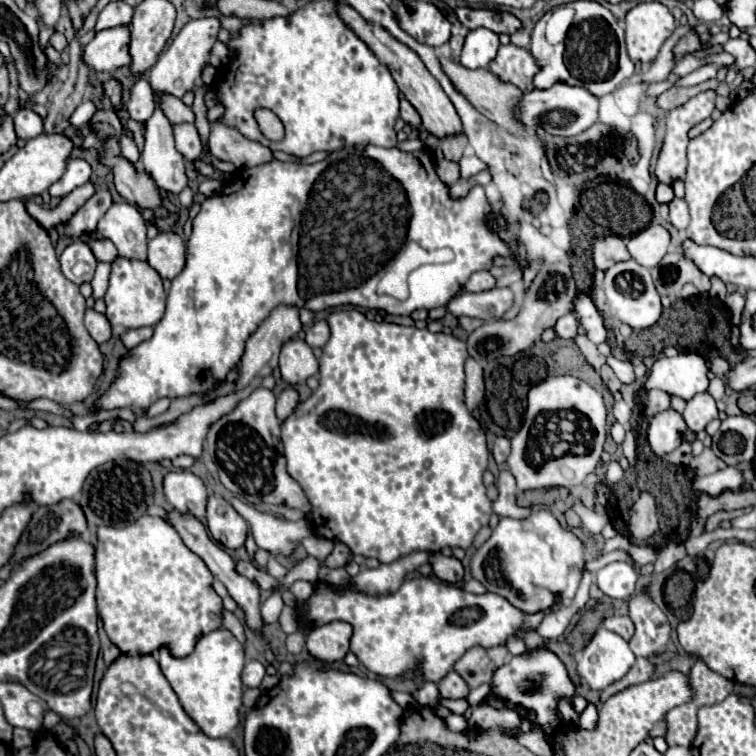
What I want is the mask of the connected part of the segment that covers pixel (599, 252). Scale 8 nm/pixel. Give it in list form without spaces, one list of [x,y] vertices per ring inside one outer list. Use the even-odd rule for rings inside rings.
[[[604,237],[604,239],[596,239],[594,241],[594,265],[596,269],[610,269],[612,265],[620,263],[620,261],[628,261],[630,253],[626,249],[626,243],[622,237]]]

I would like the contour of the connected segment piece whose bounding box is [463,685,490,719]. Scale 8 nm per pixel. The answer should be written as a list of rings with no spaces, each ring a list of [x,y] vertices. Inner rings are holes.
[[[480,685],[480,687],[476,687],[476,689],[472,689],[472,691],[468,693],[466,701],[469,703],[469,708],[463,714],[466,719],[470,718],[473,709],[488,695],[488,691],[490,691],[490,685]]]

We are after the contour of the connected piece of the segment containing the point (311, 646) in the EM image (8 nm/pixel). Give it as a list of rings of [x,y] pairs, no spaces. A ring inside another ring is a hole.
[[[332,621],[312,629],[306,647],[320,661],[340,661],[348,653],[352,637],[352,625],[344,621]]]

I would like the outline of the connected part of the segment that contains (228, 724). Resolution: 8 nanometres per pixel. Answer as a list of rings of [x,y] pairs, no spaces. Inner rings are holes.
[[[218,629],[208,633],[208,637],[200,637],[194,653],[184,659],[176,659],[166,649],[160,649],[158,663],[188,717],[208,737],[228,737],[232,729],[238,727],[238,709],[242,705],[240,673],[244,667],[244,647],[228,629]]]

